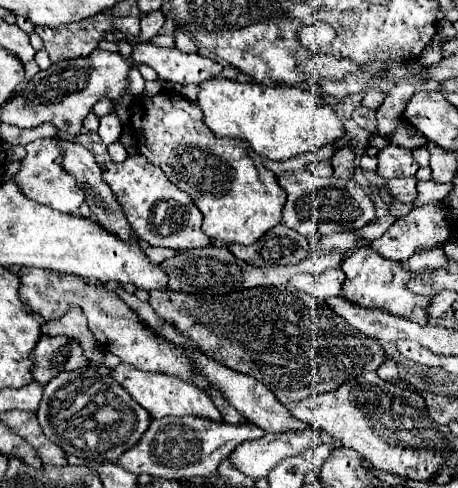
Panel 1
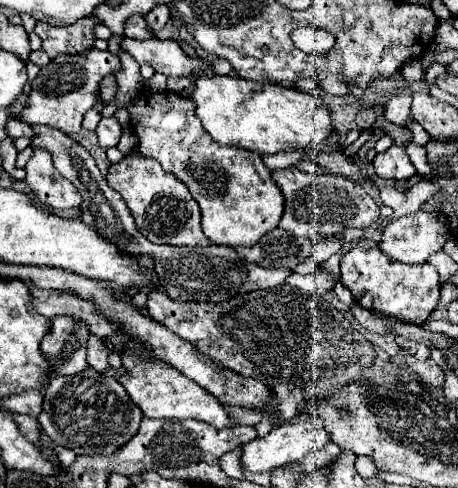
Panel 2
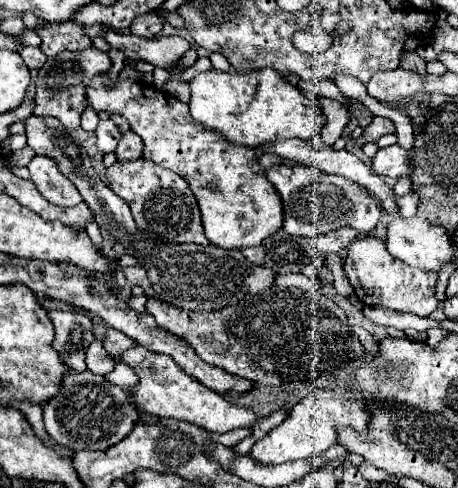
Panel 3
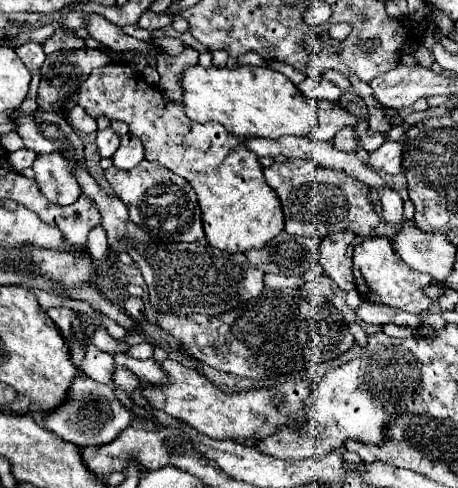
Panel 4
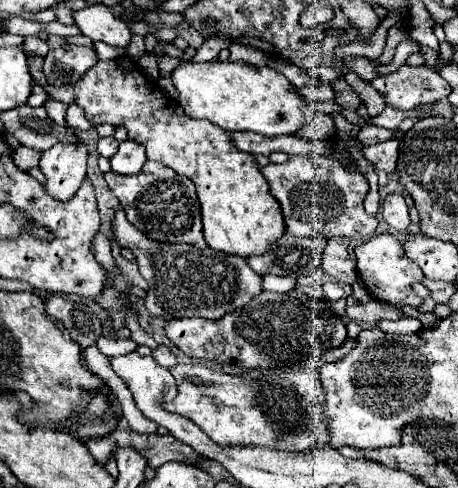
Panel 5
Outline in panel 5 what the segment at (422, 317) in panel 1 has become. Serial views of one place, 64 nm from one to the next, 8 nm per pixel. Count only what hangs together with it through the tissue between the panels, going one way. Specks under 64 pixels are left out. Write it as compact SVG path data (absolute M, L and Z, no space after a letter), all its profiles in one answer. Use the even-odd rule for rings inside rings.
M380 234L374 236L372 240L360 244L354 248L356 254L356 266L358 266L358 274L362 278L362 282L370 288L372 296L376 296L382 302L388 304L410 304L410 306L420 306L422 298L418 298L412 292L412 284L420 282L424 278L424 274L420 272L420 268L416 268L416 264L412 264L412 260L408 260L408 256L404 256L404 244L392 236L392 234Z

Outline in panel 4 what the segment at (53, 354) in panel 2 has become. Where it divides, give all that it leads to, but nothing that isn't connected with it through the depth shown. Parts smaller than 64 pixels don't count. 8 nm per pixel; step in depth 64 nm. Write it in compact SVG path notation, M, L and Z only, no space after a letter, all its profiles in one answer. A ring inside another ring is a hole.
M48 308L46 314L56 322L56 326L60 328L62 336L66 338L70 352L72 352L72 362L76 366L80 366L86 346L92 344L92 336L96 332L96 324L88 314L80 314L76 310L70 308Z

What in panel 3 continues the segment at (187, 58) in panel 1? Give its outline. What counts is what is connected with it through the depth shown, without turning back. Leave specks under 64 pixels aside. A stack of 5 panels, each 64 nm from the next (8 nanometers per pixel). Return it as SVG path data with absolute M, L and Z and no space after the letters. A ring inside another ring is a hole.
M104 26L100 34L112 48L122 50L126 58L144 60L160 68L172 68L176 60L190 48L190 44L180 36L168 38L140 38L134 34L122 34Z

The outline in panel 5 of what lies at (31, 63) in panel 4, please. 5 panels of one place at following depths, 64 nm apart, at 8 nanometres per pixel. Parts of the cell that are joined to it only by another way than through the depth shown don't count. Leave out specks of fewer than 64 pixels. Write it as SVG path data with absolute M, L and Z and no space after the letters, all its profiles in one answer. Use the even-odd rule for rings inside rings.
M28 36L26 40L24 40L24 52L34 52L34 54L40 54L40 56L46 56L46 52L48 52L48 42L46 40L42 40L42 38L38 38L38 36Z

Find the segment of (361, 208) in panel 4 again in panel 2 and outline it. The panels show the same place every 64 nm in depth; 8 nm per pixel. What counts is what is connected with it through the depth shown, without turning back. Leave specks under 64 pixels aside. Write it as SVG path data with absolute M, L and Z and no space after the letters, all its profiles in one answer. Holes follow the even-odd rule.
M298 168L274 170L272 180L278 184L286 200L280 228L296 236L308 236L308 238L332 236L346 228L370 228L372 224L378 222L380 208L358 182L330 174L312 176L306 170Z

